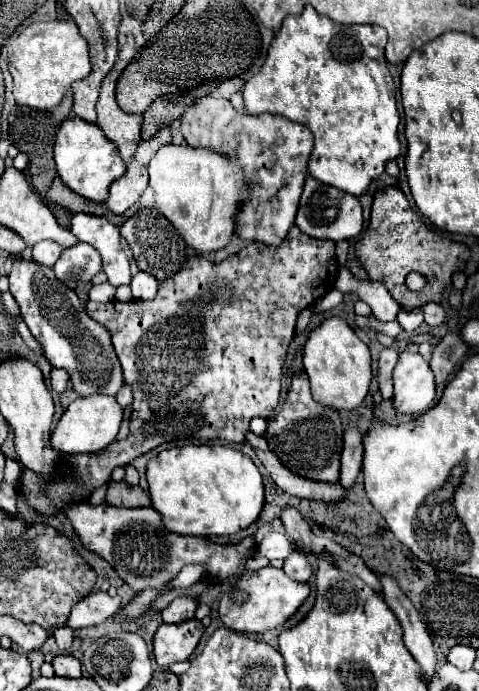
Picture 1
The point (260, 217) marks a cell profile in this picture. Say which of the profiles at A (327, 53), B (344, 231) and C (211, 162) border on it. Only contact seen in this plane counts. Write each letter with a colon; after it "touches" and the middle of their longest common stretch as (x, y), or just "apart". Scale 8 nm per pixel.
A: touches (294, 122)
B: touches (300, 199)
C: touches (242, 170)

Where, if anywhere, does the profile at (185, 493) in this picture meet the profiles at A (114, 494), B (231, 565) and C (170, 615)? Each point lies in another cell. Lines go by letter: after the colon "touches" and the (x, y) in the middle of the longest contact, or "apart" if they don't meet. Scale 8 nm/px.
A: touches (149, 498)
B: touches (171, 530)
C: apart

